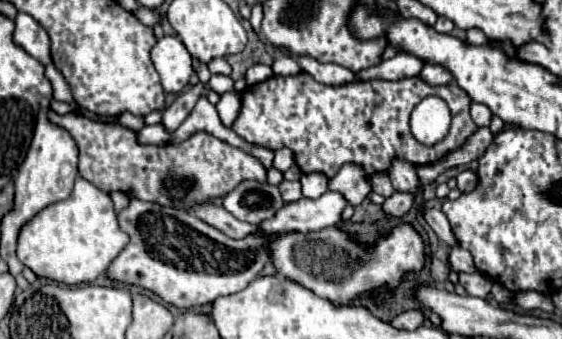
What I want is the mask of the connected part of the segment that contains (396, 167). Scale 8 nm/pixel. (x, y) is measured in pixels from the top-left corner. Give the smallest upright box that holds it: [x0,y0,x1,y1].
[388,159,422,203]

